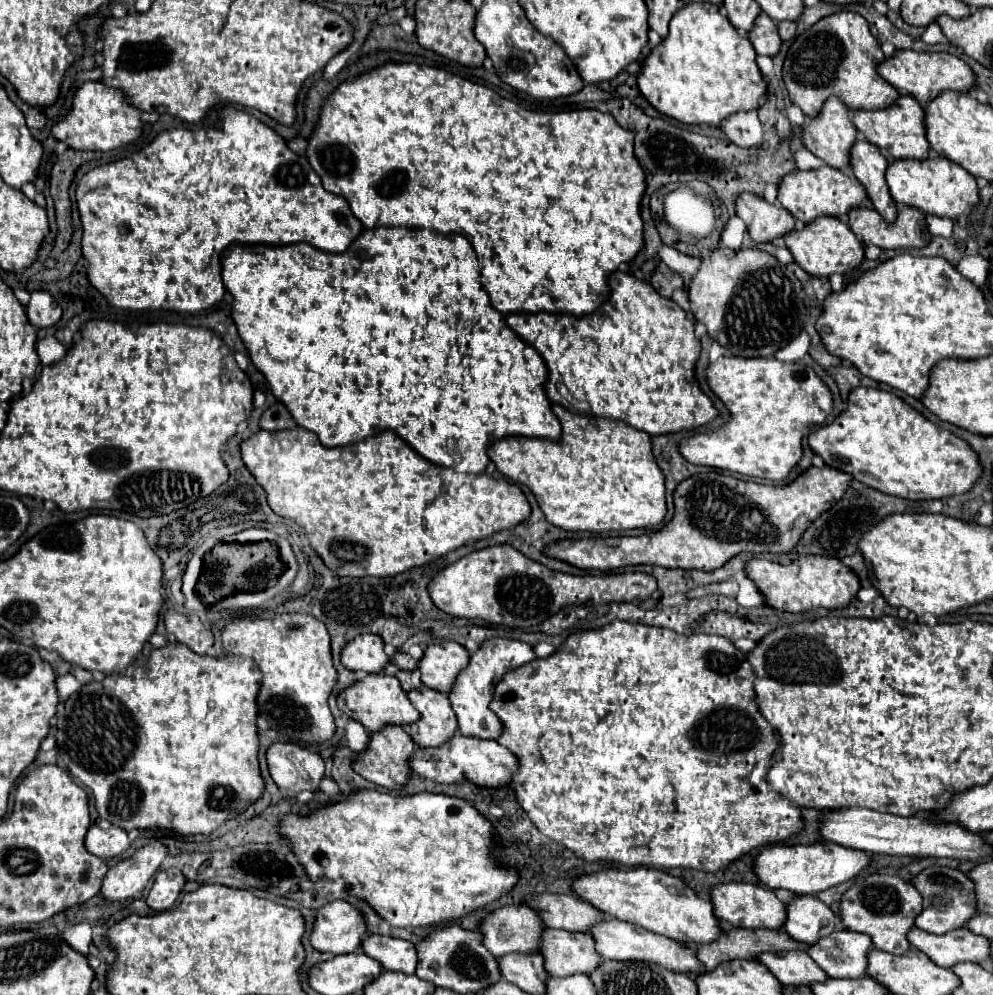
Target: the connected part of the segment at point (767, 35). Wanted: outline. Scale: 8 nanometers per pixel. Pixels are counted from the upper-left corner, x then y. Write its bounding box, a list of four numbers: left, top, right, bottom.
[748,13,780,57]

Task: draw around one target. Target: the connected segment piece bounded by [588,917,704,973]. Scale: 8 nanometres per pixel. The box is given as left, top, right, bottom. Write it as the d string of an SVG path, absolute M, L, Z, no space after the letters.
M608 917L608 919L600 921L598 925L590 927L588 933L592 935L594 947L596 947L598 955L602 955L602 959L616 959L616 961L652 961L652 963L660 963L666 969L676 971L676 973L690 973L690 971L702 973L704 971L704 965L698 963L692 947L684 947L678 941L672 941L672 939L666 939L662 935L650 933L650 931L638 927L638 925L630 925L630 923L620 921L620 919Z

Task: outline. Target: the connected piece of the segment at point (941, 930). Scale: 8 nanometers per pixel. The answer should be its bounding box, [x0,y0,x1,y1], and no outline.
[910,865,976,935]

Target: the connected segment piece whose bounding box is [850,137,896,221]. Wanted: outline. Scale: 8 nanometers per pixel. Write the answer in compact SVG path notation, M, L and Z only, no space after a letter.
M858 137L854 141L854 145L850 147L850 167L854 171L854 177L864 185L872 207L884 219L894 221L896 205L890 197L890 191L888 191L886 179L884 179L888 161L880 155L878 147L874 147L866 139Z

